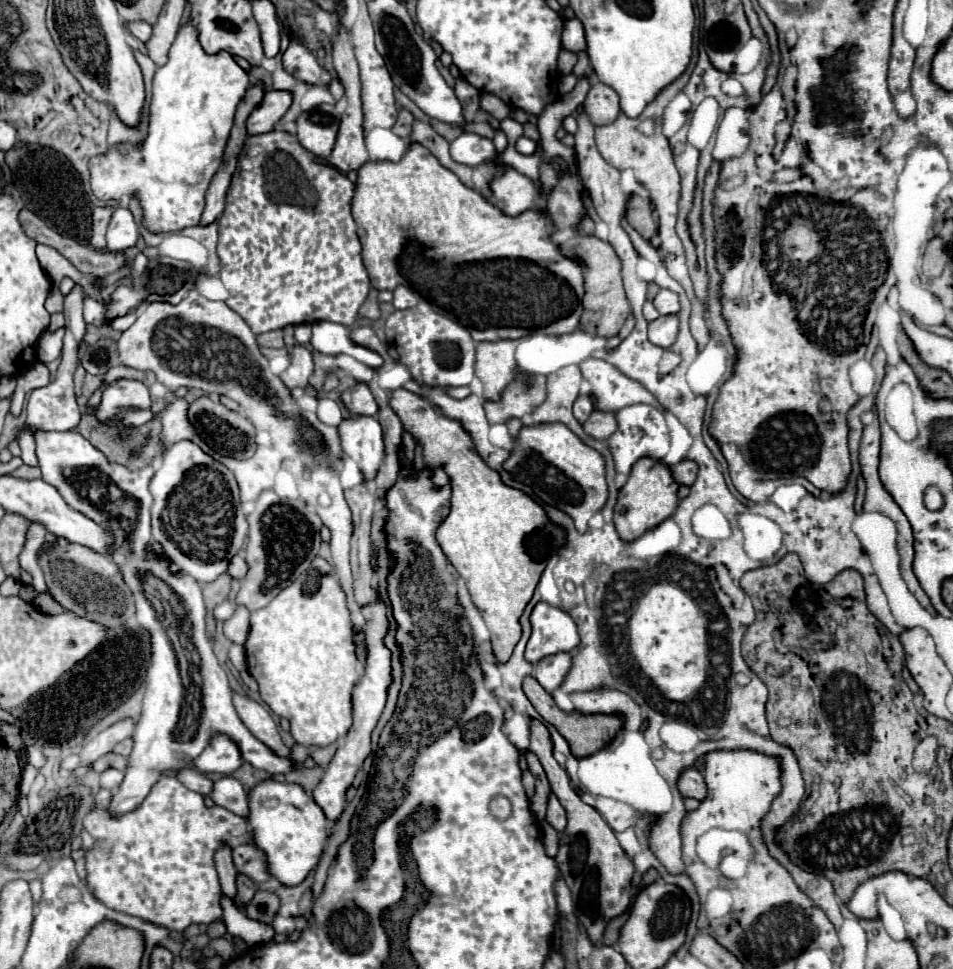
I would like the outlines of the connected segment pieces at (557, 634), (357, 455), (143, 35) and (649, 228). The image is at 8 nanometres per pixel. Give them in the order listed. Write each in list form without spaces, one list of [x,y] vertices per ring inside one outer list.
[[[540,601],[532,611],[530,621],[532,621],[532,637],[526,645],[524,655],[530,663],[536,663],[546,655],[572,651],[580,643],[574,619],[554,605]]]
[[[354,415],[338,425],[342,449],[352,457],[364,473],[364,479],[374,479],[384,457],[382,427],[376,417]]]
[[[144,21],[126,23],[126,27],[128,27],[128,31],[130,31],[134,37],[138,37],[142,43],[146,43],[146,41],[150,39],[150,35],[152,35],[152,27],[150,27],[148,23],[144,23]]]
[[[634,195],[628,203],[628,211],[626,211],[626,219],[628,223],[640,231],[640,235],[644,239],[650,239],[656,229],[658,229],[658,219],[656,219],[656,211],[652,207],[652,201],[646,197],[638,197]]]

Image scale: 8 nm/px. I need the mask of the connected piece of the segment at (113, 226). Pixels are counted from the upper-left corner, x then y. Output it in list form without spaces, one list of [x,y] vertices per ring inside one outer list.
[[[118,207],[114,211],[112,221],[108,225],[106,241],[110,251],[124,251],[138,241],[138,225],[128,207]]]

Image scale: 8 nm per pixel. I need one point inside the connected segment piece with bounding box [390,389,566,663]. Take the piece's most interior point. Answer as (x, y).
(498, 538)

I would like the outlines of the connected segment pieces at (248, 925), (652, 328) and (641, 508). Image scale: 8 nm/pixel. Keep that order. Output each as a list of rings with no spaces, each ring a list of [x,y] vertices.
[[[222,897],[222,909],[224,909],[224,923],[232,937],[240,937],[246,941],[248,947],[258,947],[274,941],[274,929],[266,923],[258,923],[254,919],[248,919],[246,913],[236,907],[228,897]]]
[[[662,315],[654,321],[650,321],[648,339],[658,347],[668,349],[678,337],[678,327],[680,327],[678,315]]]
[[[638,459],[630,471],[626,485],[620,489],[618,503],[614,507],[616,531],[624,541],[634,541],[648,529],[668,519],[676,511],[678,501],[678,483],[674,483],[670,467],[660,459]]]

